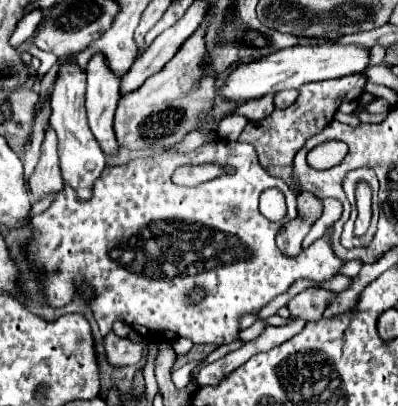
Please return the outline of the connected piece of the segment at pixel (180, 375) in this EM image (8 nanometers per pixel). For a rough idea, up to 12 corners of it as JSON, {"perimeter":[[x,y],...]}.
{"perimeter":[[192,360],[172,372],[178,388],[186,388],[202,360]]}

